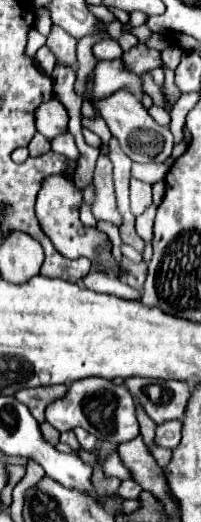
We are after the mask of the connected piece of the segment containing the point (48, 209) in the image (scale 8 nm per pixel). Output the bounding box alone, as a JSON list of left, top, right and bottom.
[36,176,126,278]

